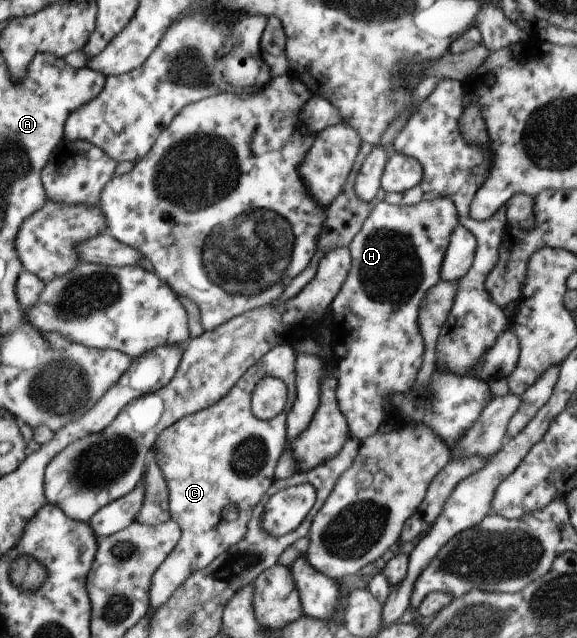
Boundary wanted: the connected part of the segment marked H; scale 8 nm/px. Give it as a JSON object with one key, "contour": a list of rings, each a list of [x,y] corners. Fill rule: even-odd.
{"contour":[[[450,198],[416,205],[376,203],[347,245],[351,264],[337,296],[330,302],[329,347],[336,372],[335,400],[356,439],[372,435],[384,419],[388,397],[414,385],[422,361],[417,313],[426,290],[439,281],[449,235],[459,224]]]}

